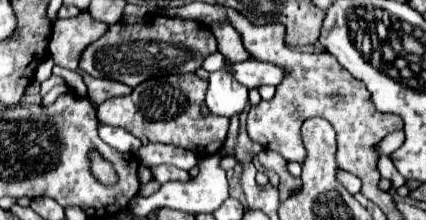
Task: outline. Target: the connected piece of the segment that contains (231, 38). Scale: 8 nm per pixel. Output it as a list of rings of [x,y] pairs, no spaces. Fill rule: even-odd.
[[[226,22],[222,24],[212,24],[210,26],[216,40],[218,40],[218,52],[228,60],[228,62],[244,62],[248,60],[248,52],[246,48],[242,46],[242,40],[240,40],[240,34]]]

